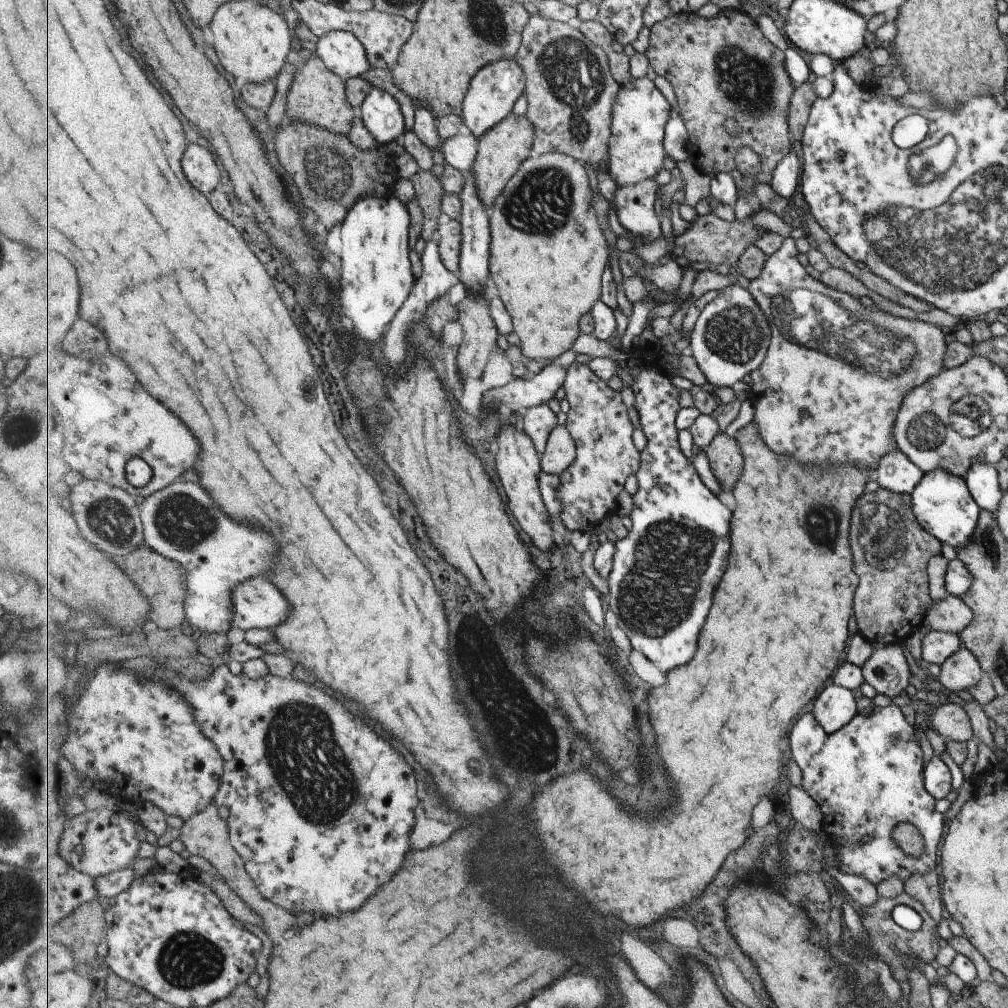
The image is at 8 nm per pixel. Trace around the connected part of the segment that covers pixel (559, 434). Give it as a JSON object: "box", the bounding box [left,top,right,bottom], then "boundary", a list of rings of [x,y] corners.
{"box":[541,425,577,476],"boundary":[[[566,425],[558,426],[549,438],[545,453],[541,454],[542,471],[553,476],[565,474],[577,457],[573,436]]]}

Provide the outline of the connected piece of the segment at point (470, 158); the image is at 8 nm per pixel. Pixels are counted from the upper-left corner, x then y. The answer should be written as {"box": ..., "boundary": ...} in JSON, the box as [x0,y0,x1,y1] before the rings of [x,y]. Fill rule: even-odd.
{"box":[442,135,478,175],"boundary":[[[474,135],[445,139],[442,152],[446,163],[468,175],[478,158],[478,140]]]}

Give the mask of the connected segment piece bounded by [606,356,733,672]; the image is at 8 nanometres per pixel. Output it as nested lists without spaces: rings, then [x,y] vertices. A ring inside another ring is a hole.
[[[651,356],[649,364],[644,361],[639,364],[630,370],[634,379],[631,388],[648,446],[641,453],[641,468],[635,475],[638,490],[632,496],[631,529],[625,538],[615,542],[613,572],[608,579],[610,593],[606,603],[618,618],[618,627],[627,636],[631,648],[643,652],[663,672],[671,672],[673,668],[693,660],[699,648],[699,632],[707,622],[713,594],[729,566],[733,512],[704,484],[693,459],[682,452],[676,424],[681,411],[678,396],[681,390],[671,382],[668,373],[655,368],[655,356]]]

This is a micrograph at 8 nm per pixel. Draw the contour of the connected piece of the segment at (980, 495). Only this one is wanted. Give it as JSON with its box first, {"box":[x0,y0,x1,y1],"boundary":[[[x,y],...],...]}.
{"box":[963,462,1003,514],"boundary":[[[973,462],[969,466],[969,470],[965,472],[963,480],[969,495],[979,506],[979,509],[995,514],[999,508],[999,500],[1001,500],[1003,492],[998,486],[994,466],[983,464],[983,462]]]}

